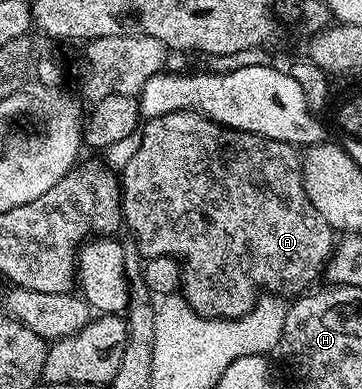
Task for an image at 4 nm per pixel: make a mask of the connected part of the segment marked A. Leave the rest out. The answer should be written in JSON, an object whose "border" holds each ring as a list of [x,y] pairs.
{"border":[[[174,110],[170,114],[151,117],[143,125],[139,140],[140,145],[133,150],[132,157],[124,164],[124,173],[121,171],[118,176],[122,220],[126,228],[132,231],[129,232],[131,239],[138,242],[141,257],[174,256],[179,260],[182,269],[182,295],[197,316],[208,316],[211,320],[236,320],[245,316],[262,294],[300,294],[311,289],[315,285],[312,283],[325,275],[325,268],[334,249],[334,229],[328,225],[326,218],[322,218],[322,214],[318,214],[318,210],[314,210],[314,202],[310,202],[306,194],[302,156],[297,145],[226,128],[194,110]]]}

